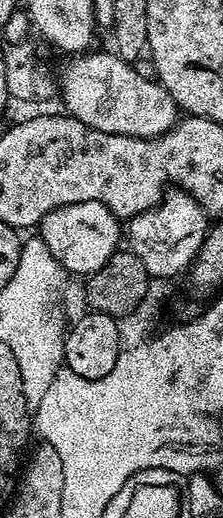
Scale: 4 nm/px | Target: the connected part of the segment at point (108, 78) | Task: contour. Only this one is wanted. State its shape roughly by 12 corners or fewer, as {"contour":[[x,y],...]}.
{"contour":[[90,50],[58,86],[65,111],[110,135],[155,138],[180,111],[160,82]]}

